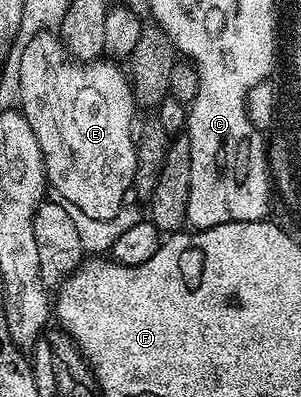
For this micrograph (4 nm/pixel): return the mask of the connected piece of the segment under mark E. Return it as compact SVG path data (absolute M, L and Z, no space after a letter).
M49 30L31 35L16 64L17 98L40 147L47 184L59 200L70 201L89 217L106 221L127 202L136 171L132 130L136 104L129 78L117 62L102 57L89 61L71 57L59 36Z

